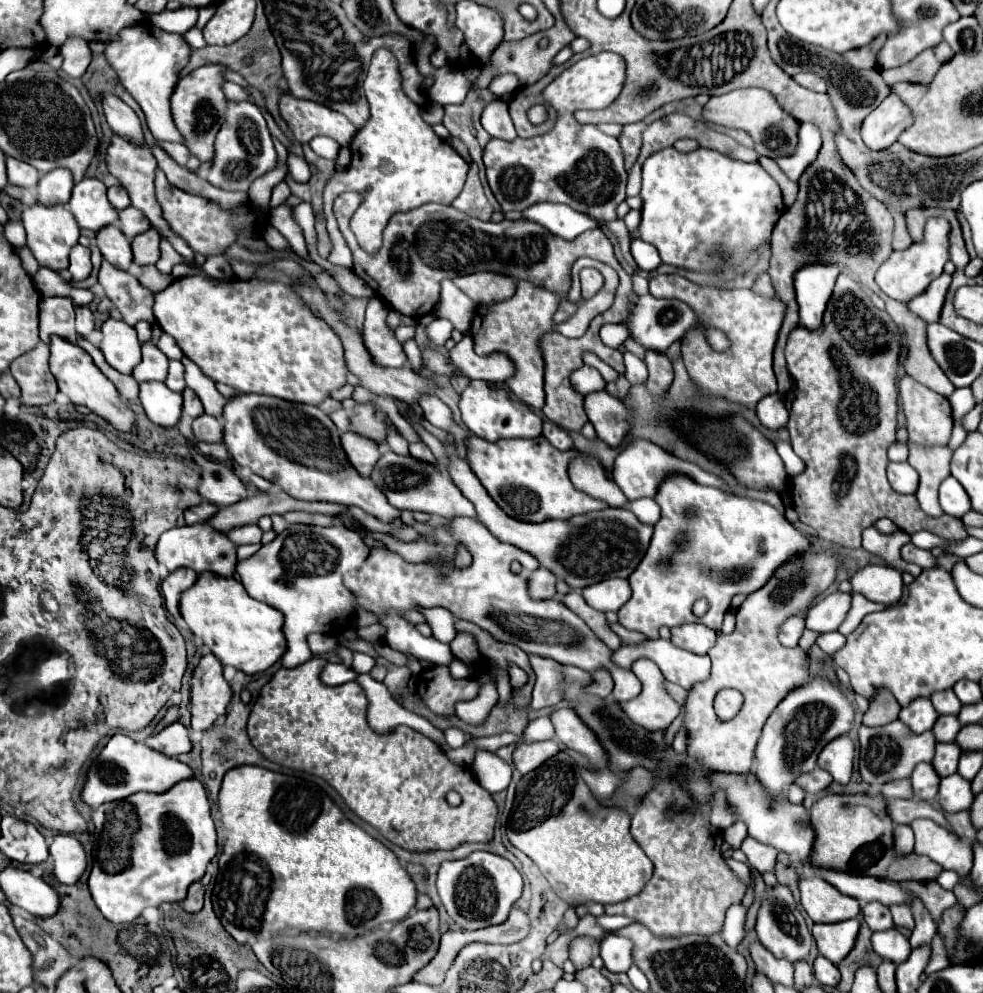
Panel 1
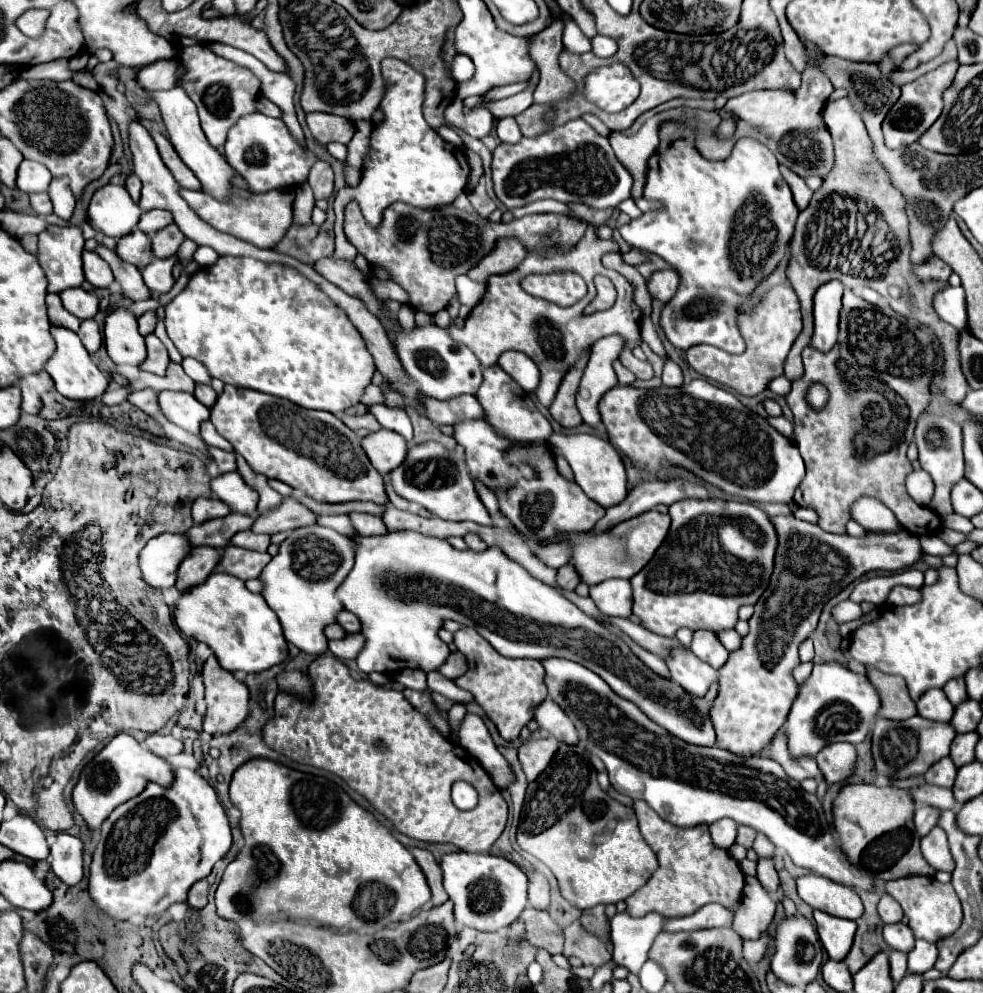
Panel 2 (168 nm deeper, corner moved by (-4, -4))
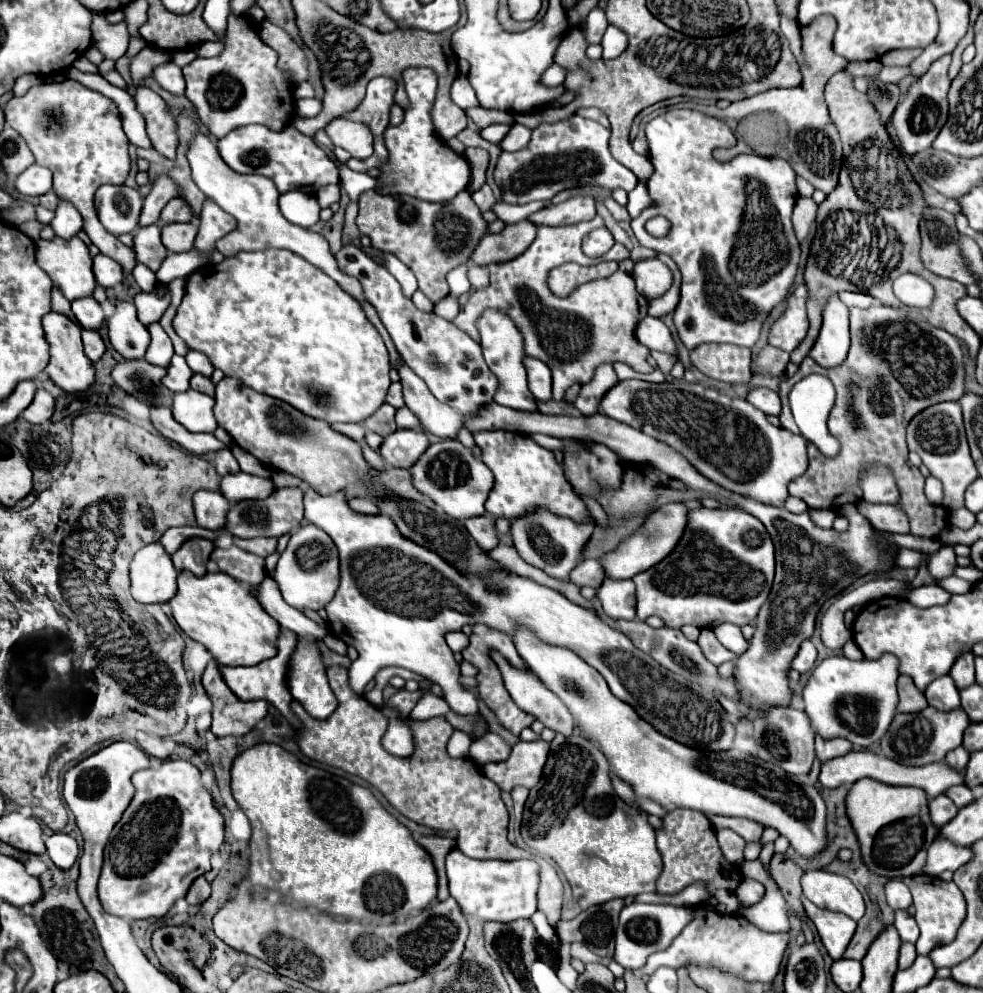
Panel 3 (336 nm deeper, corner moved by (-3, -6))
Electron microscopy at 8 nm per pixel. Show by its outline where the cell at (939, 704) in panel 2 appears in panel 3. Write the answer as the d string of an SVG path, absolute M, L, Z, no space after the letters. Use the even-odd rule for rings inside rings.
M942 675L926 687L926 699L932 707L938 709L958 709L960 707L960 691L950 675Z

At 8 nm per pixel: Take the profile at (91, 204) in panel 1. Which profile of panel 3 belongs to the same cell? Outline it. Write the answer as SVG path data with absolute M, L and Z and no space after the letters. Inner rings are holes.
M102 185L96 193L96 211L100 223L112 235L134 231L142 209L138 189L126 185Z

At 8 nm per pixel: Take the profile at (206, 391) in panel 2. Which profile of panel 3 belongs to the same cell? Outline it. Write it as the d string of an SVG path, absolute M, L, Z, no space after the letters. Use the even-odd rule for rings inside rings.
M200 373L192 375L192 379L190 379L190 387L198 389L200 393L208 393L208 389L210 389L210 395L214 395L214 383L210 381L210 377L200 375ZM194 385L196 385L196 387L194 387Z

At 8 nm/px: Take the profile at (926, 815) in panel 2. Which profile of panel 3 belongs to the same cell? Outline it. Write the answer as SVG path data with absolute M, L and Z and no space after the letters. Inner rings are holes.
M938 795L930 799L930 815L934 819L934 825L944 827L952 817L956 817L956 813L958 813L958 807L950 801L950 797Z

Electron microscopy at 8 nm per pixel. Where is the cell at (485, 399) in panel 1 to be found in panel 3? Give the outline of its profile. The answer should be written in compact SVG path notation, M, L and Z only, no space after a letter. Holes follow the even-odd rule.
M484 309L484 313L478 317L476 321L476 329L480 333L480 345L482 345L482 353L484 359L488 363L488 367L494 371L494 375L498 375L498 381L502 381L502 389L498 389L498 393L494 395L494 401L498 405L504 407L512 407L512 409L520 409L520 411L536 411L536 399L528 389L528 375L526 375L526 367L524 367L524 339L522 333L518 331L516 323L500 309Z

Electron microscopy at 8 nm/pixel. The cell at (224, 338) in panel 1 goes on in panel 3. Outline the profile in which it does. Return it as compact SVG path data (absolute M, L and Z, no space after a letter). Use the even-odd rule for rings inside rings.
M266 249L266 251L256 251L256 253L238 253L230 259L224 259L222 263L204 265L196 273L192 273L186 279L186 293L184 293L184 299L178 307L178 313L174 317L174 329L190 345L190 349L206 353L210 357L212 365L222 369L226 377L228 375L238 377L238 379L242 379L244 385L248 385L248 387L252 387L260 393L266 393L274 399L282 399L282 401L294 405L298 411L306 413L308 417L328 421L330 425L338 423L338 421L340 423L364 423L386 401L386 393L388 393L388 387L392 383L390 381L392 365L390 365L388 349L386 349L378 329L366 317L362 305L354 297L350 297L346 291L342 291L342 287L332 277L328 277L322 269L314 267L304 257L300 257L292 251L286 251L286 249Z

